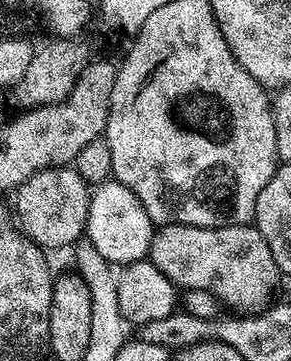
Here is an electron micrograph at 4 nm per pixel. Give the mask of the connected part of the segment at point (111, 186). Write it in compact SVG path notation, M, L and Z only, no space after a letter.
M103 181L91 192L85 236L92 243L92 247L96 247L100 255L104 255L106 261L125 267L133 261L147 260L155 228L140 199L136 199L136 195L132 195L132 191L128 191L128 187L124 187L119 181Z

